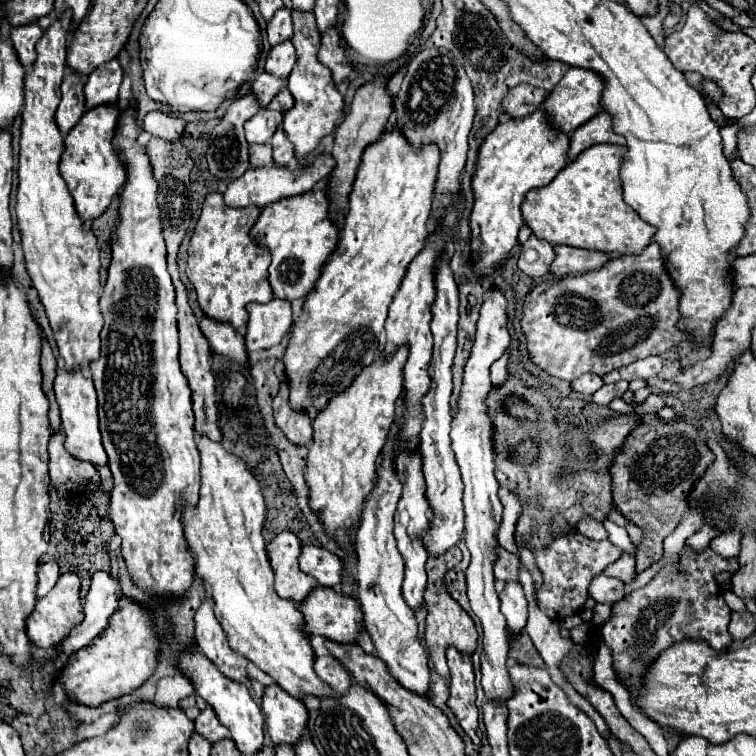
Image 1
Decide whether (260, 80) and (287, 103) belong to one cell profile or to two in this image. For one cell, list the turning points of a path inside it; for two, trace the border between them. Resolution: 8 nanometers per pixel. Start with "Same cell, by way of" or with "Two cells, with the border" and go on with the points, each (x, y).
Two cells, with the border (267, 107), (267, 105), (269, 105), (269, 103), (273, 100), (273, 97), (280, 90), (288, 86)

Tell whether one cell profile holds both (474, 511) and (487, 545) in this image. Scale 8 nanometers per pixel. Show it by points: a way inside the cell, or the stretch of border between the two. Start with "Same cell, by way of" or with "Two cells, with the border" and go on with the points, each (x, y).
Same cell, by way of (483, 527)

